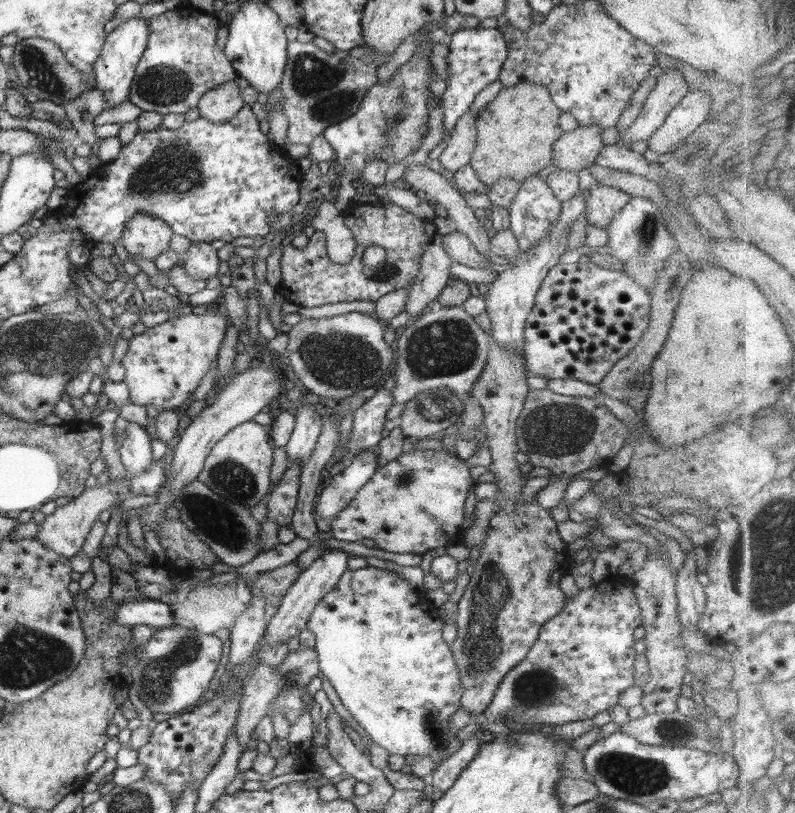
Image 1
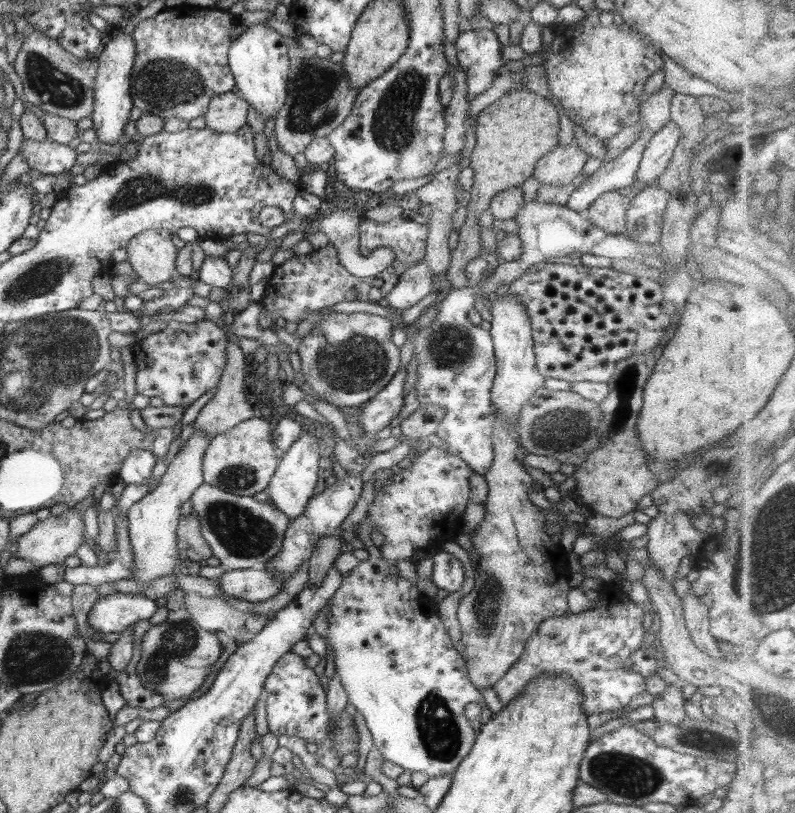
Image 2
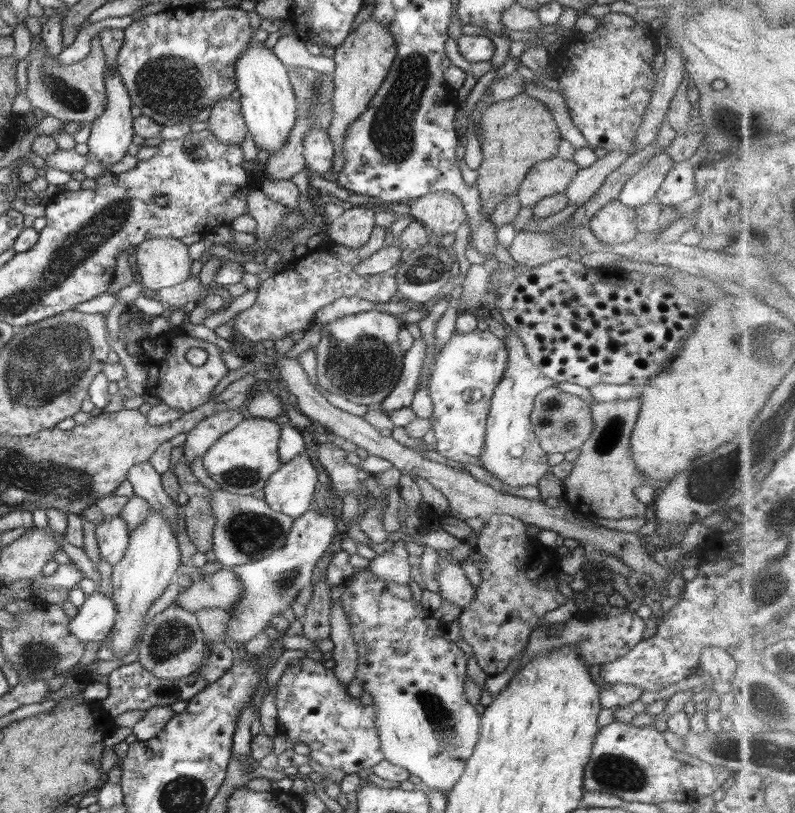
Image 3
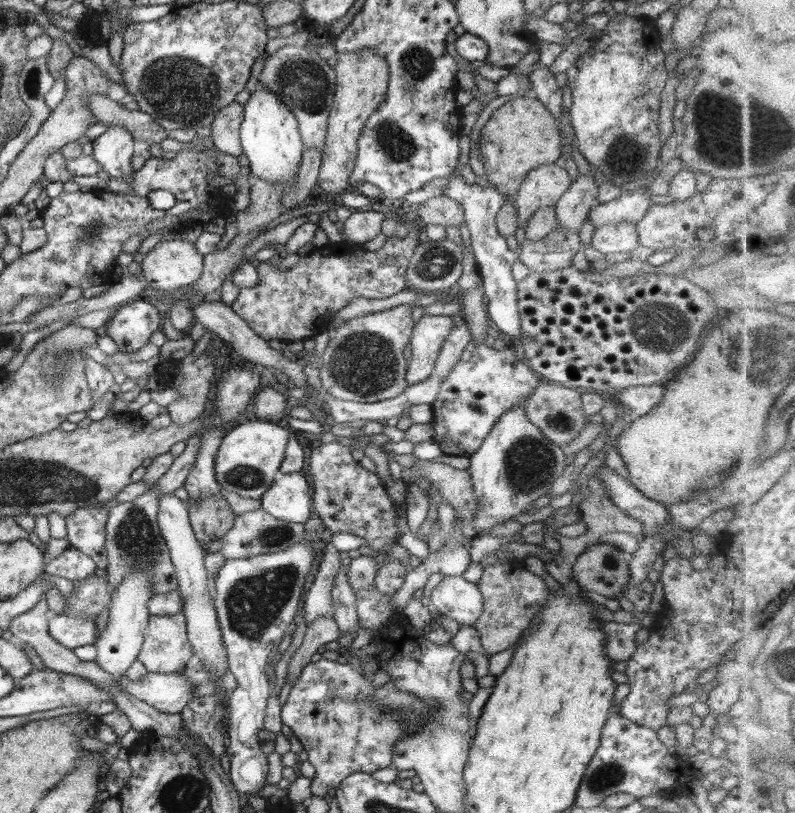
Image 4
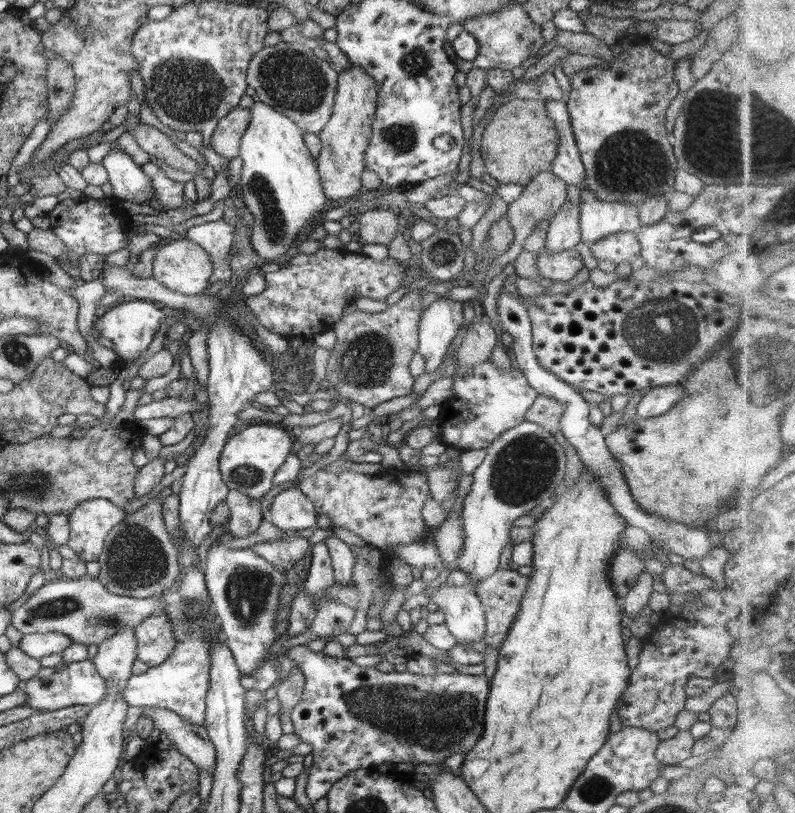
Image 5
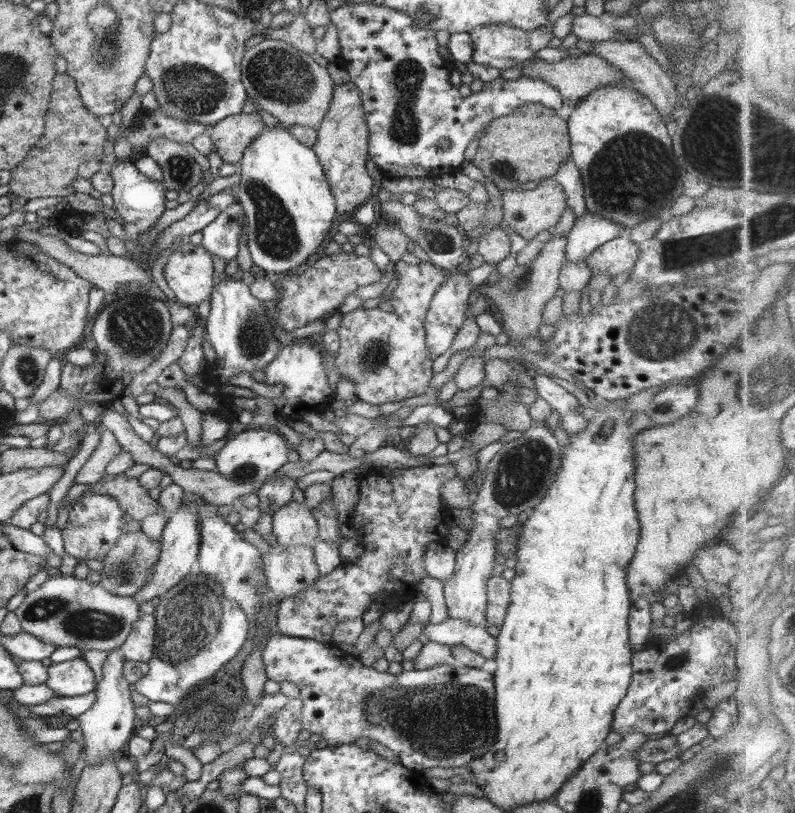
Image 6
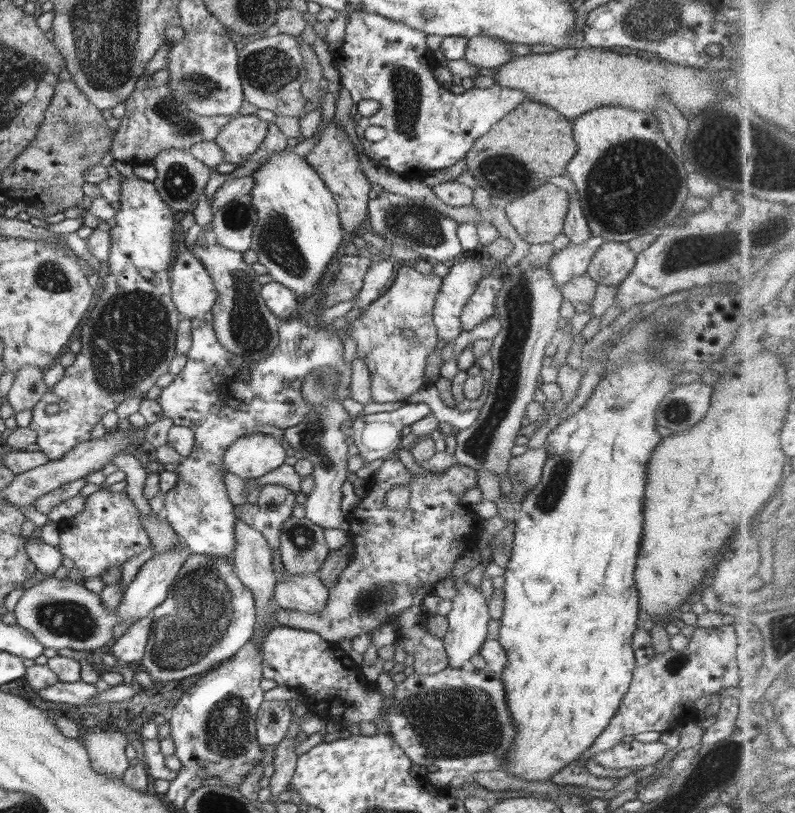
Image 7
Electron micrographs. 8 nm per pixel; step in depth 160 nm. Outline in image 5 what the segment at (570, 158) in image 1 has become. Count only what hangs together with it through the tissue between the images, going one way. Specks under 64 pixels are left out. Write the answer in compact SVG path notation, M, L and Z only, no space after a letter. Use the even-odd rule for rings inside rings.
M551 170L539 172L524 186L524 190L518 198L508 203L506 215L508 216L510 227L514 230L514 242L510 244L510 248L505 254L498 256L498 258L494 260L494 264L486 271L484 280L479 287L487 289L492 279L502 273L506 265L516 261L516 258L518 258L524 250L524 240L536 229L536 224L542 220L551 220L567 201L566 196L568 196L568 194L566 193L566 188L567 184L555 176Z

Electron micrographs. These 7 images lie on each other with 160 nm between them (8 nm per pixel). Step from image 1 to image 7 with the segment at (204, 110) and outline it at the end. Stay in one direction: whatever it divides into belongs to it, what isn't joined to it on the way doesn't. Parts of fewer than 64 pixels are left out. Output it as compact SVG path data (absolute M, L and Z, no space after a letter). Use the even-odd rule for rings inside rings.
M235 115L222 127L214 142L224 151L225 162L244 163L254 155L270 131L270 122L255 115Z

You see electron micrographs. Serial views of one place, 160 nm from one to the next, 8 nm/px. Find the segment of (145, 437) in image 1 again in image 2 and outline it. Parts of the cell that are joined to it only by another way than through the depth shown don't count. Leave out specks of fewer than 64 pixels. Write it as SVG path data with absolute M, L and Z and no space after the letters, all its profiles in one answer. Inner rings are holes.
M135 448L119 470L119 476L128 484L147 484L151 482L153 468L157 462L154 453L149 449Z

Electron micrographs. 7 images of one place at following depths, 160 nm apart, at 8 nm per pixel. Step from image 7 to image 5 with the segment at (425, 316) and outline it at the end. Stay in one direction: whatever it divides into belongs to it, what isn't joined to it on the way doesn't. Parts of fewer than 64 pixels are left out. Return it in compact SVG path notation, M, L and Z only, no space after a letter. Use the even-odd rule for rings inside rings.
M408 292L397 304L389 306L382 313L366 313L356 310L350 314L342 315L337 323L334 323L334 330L337 341L330 351L330 360L326 369L324 386L343 401L354 400L363 404L367 411L378 406L382 402L388 402L398 396L408 396L414 388L414 376L410 374L409 366L412 357L417 352L419 345L419 320L423 313L423 296L418 292Z

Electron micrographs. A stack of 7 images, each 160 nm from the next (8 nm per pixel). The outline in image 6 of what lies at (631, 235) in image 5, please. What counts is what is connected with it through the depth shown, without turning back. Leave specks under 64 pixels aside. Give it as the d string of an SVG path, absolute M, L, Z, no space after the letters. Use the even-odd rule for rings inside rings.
M625 235L596 248L585 262L595 275L613 279L631 271L638 258L639 243L632 242Z

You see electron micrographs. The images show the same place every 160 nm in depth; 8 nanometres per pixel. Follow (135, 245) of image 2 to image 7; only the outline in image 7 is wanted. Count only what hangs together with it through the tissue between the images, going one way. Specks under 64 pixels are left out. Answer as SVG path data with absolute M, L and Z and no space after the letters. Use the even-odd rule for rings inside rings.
M181 250L170 268L171 298L182 317L203 318L216 303L216 288L204 265L188 251Z

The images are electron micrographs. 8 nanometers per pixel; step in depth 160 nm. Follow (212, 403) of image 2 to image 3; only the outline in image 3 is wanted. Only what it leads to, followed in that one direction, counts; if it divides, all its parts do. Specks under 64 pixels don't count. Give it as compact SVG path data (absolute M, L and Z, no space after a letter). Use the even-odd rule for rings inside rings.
M241 409L217 412L198 423L190 432L184 446L183 460L188 465L193 458L203 457L206 451L223 435L236 428L245 419Z

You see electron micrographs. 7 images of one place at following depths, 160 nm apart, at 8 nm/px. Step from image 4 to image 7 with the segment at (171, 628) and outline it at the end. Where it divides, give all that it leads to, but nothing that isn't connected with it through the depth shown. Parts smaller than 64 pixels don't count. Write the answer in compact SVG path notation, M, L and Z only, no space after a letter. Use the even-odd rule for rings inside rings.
M151 616L135 621L125 634L110 644L109 652L121 664L128 664L142 660L145 655L145 646L150 636Z

